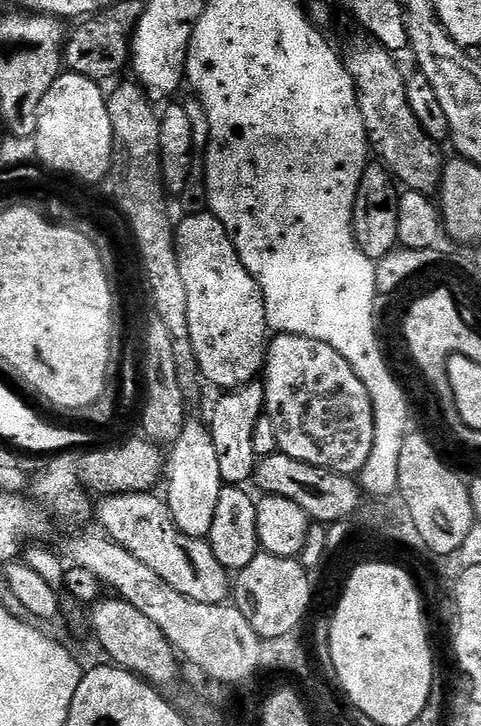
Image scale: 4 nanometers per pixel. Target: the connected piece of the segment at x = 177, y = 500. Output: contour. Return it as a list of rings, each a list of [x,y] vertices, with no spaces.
[[[189,418],[182,426],[182,434],[166,452],[166,503],[176,529],[184,535],[207,537],[210,522],[214,522],[214,506],[218,506],[218,494],[222,481],[218,474],[218,454],[214,451],[212,429],[196,418]]]

